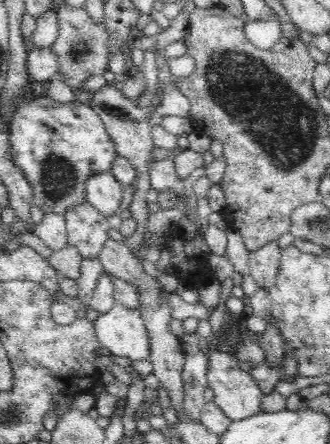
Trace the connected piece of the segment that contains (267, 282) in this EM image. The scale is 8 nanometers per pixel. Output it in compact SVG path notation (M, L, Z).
M272 241L249 255L249 274L252 275L259 288L270 290L275 285L281 250L276 241Z

